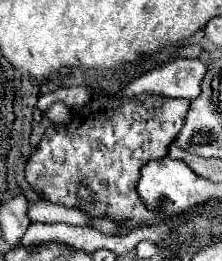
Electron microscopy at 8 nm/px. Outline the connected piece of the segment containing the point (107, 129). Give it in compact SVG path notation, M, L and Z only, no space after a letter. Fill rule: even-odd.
M116 96L92 98L86 106L72 110L74 118L68 126L46 130L38 150L26 164L26 180L54 204L92 212L90 216L114 218L122 234L128 234L134 226L158 222L162 218L150 212L138 198L136 178L140 178L140 168L146 162L168 154L168 146L176 138L178 128L182 128L188 106L190 100L186 98L138 96L128 102ZM80 186L94 192L94 204L84 204L78 198Z

